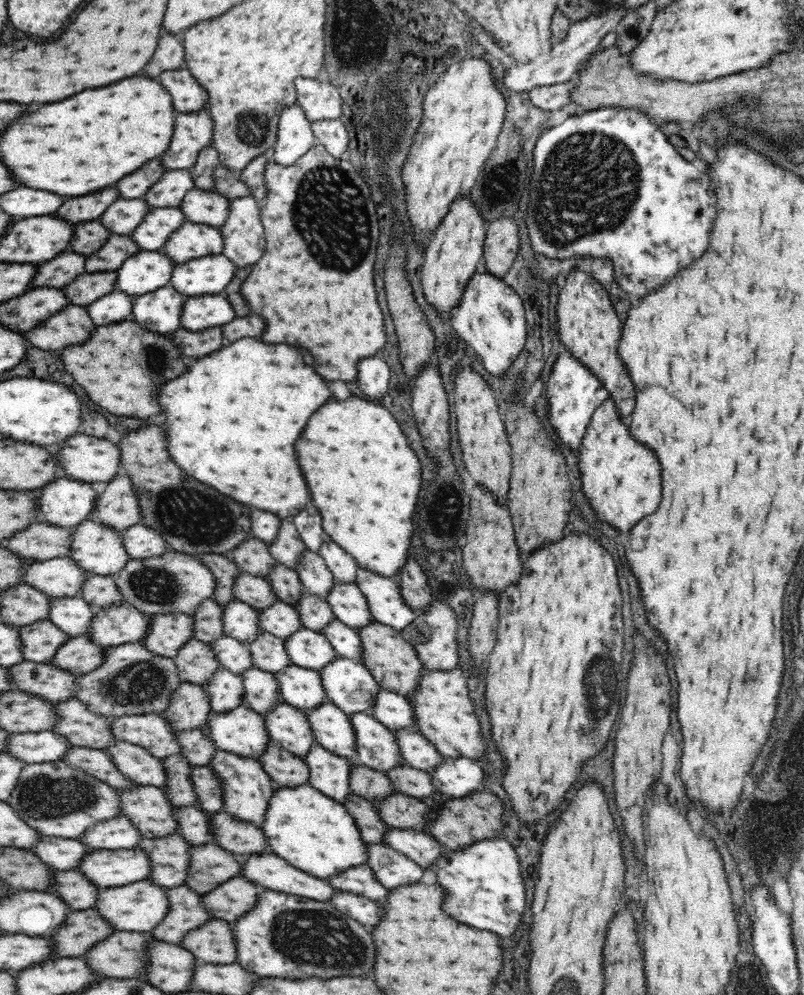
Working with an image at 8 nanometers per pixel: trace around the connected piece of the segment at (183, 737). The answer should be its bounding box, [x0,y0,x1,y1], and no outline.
[175,729,218,766]

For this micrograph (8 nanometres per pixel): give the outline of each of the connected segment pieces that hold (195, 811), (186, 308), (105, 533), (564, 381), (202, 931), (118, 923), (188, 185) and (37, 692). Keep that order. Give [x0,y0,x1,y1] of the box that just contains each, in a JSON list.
[[174,806,215,845],[180,295,236,332],[70,518,130,574],[545,350,610,450],[180,918,238,964],[97,880,169,933],[142,169,196,208],[6,660,78,703]]

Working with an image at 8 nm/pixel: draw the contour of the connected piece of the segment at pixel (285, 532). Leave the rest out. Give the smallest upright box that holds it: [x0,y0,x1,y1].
[268,517,307,571]

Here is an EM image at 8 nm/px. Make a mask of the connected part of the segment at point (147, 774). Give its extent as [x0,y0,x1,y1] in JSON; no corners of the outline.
[106,739,166,789]

